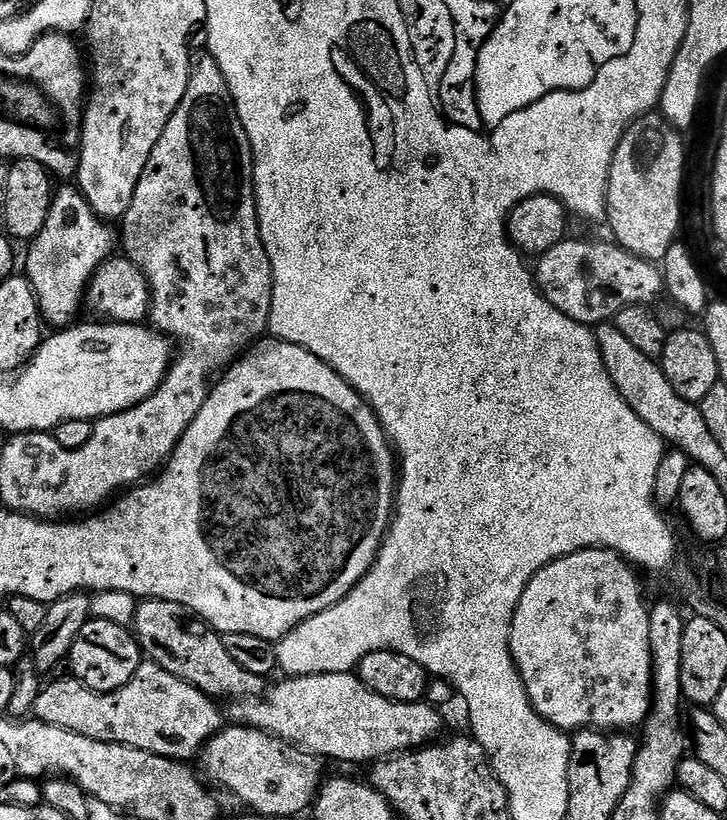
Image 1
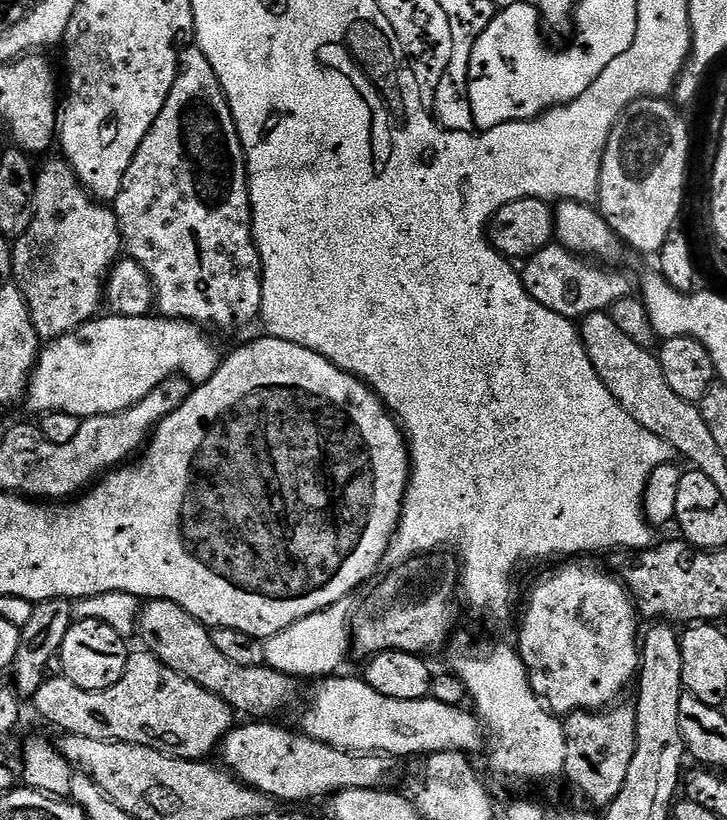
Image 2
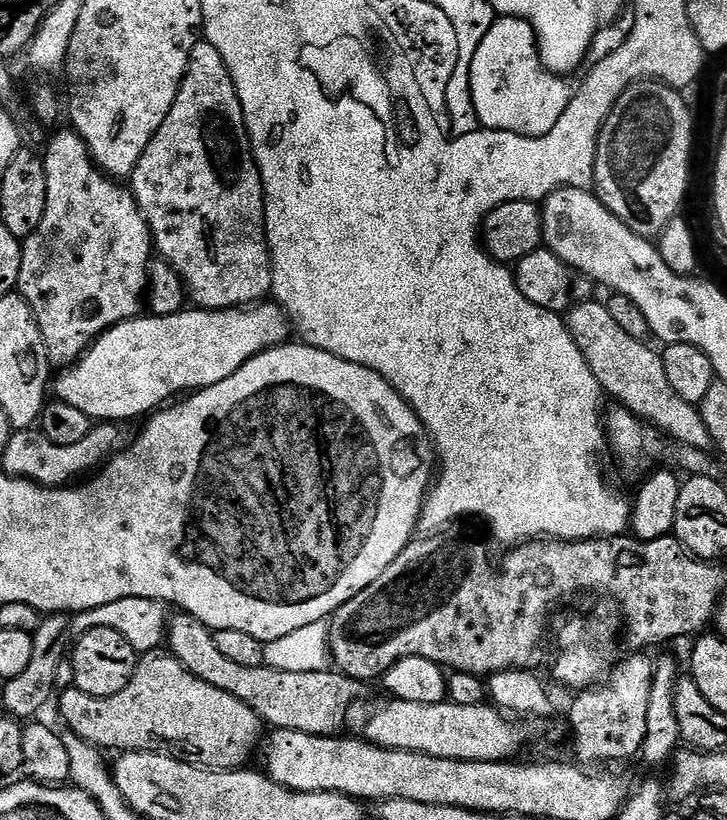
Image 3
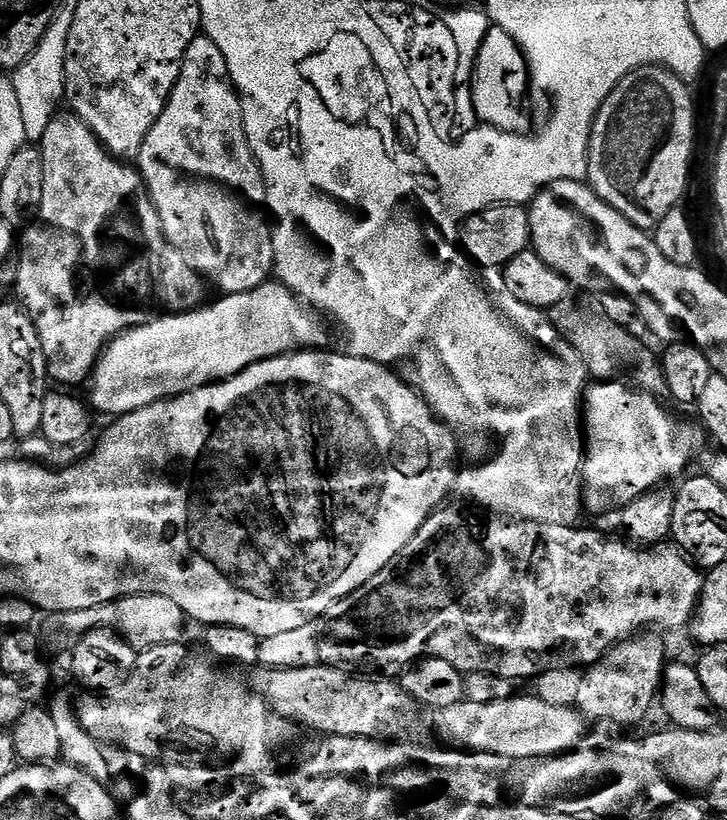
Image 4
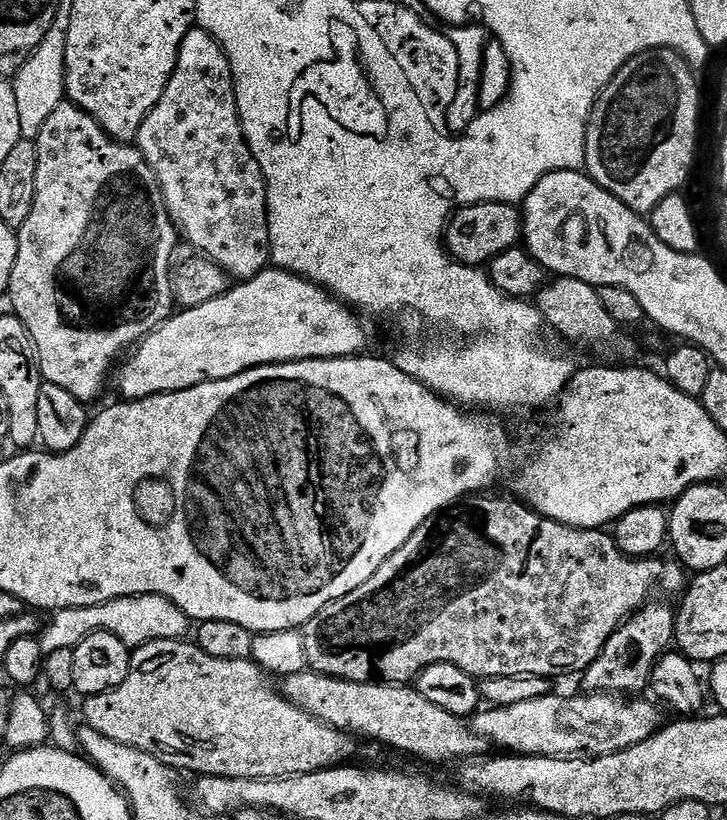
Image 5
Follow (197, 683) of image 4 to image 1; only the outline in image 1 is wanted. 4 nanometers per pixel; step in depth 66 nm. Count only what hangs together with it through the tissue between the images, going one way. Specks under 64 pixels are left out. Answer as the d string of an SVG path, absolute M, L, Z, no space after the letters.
M141 662L134 678L113 692L95 692L81 680L67 678L45 683L38 694L35 719L98 742L125 744L138 750L191 761L222 727L217 701L162 666Z

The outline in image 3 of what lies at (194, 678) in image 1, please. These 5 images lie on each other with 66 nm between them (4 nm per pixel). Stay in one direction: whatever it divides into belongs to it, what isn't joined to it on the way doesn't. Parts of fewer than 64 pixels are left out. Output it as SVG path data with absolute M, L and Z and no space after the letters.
M176 614L168 621L168 634L166 637L166 648L171 655L175 656L186 670L204 682L210 682L210 686L218 686L218 690L226 690L226 694L234 694L250 710L260 715L261 721L273 729L285 728L286 730L298 730L302 734L311 736L334 736L344 724L344 711L363 694L365 685L359 680L352 680L339 670L326 672L303 672L302 674L290 674L290 670L278 670L277 668L255 668L254 666L238 666L225 658L218 650L216 637L213 629L207 628L198 618L187 614Z

